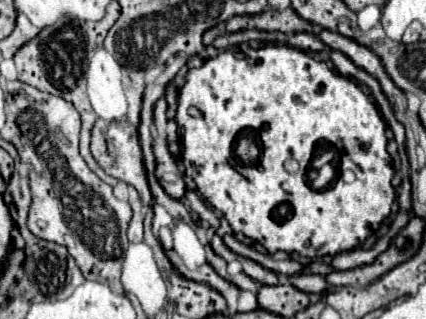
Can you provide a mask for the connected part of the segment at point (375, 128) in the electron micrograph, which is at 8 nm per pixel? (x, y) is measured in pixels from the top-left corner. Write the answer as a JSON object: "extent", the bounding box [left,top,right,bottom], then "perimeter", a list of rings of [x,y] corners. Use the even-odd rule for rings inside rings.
{"extent":[176,44,396,260],"perimeter":[[[274,44],[260,50],[220,52],[216,58],[210,58],[200,68],[188,72],[188,80],[178,96],[176,122],[186,176],[194,180],[196,190],[228,220],[234,232],[262,244],[270,254],[284,250],[310,260],[338,256],[360,246],[390,216],[396,188],[392,186],[394,168],[386,150],[388,140],[382,116],[360,86],[330,70],[326,62],[314,60],[304,50]],[[244,138],[252,138],[258,144],[258,160],[244,160],[240,148]],[[320,144],[336,148],[342,144],[344,148],[350,148],[352,184],[338,180],[324,190],[314,190],[308,184],[306,172]],[[286,158],[294,158],[300,164],[298,172],[286,172]]]}

